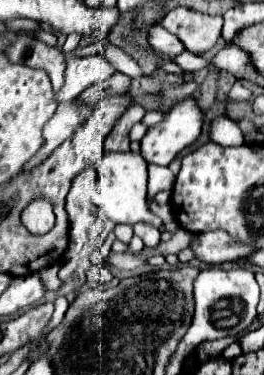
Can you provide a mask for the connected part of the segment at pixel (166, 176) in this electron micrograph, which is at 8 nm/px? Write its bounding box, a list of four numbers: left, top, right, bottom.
[147,164,175,198]

